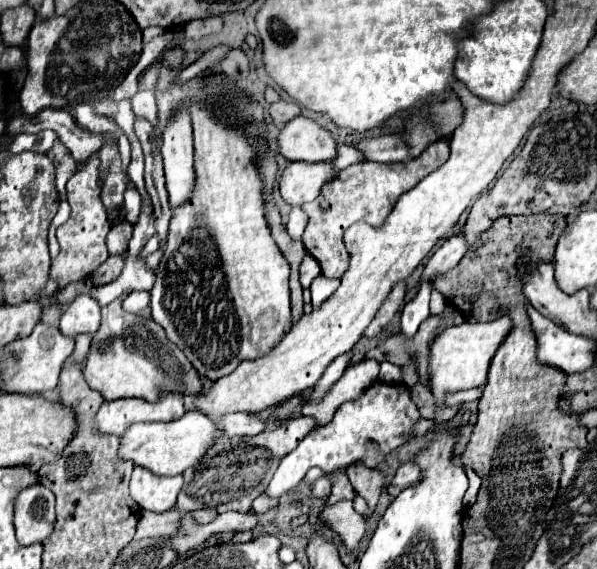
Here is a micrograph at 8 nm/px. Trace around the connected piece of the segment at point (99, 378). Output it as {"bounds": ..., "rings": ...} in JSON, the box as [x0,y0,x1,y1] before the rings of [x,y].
{"bounds":[84,293,202,401],"rings":[[[126,293],[122,297],[118,297],[116,301],[112,301],[110,305],[102,307],[102,325],[100,331],[94,333],[94,341],[92,347],[88,351],[86,363],[84,363],[84,379],[86,383],[100,391],[102,397],[106,401],[112,399],[122,399],[122,397],[140,397],[146,401],[158,401],[164,391],[168,393],[178,393],[178,395],[198,395],[202,393],[202,381],[198,377],[198,373],[194,369],[186,369],[186,357],[184,353],[166,339],[164,331],[160,325],[156,325],[152,319],[142,317],[142,315],[134,315],[134,313],[126,313],[122,309],[122,299],[126,297]]]}

